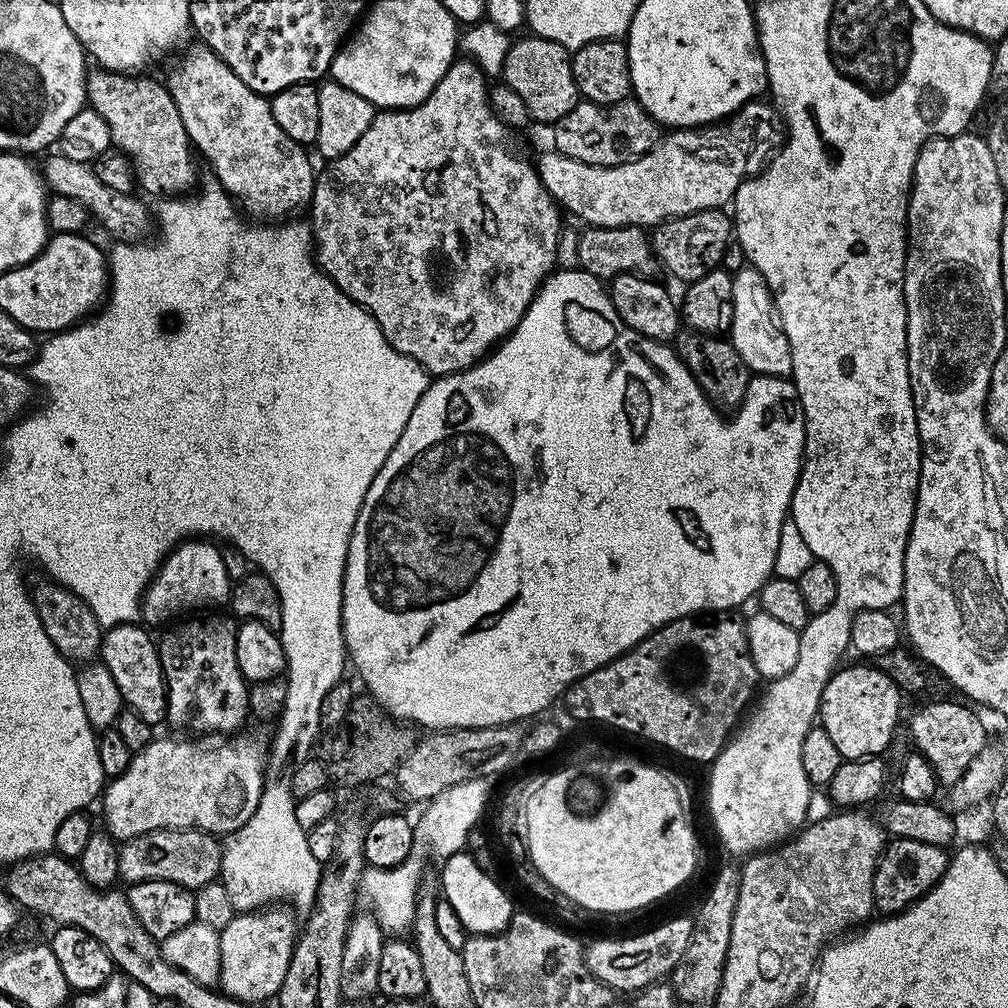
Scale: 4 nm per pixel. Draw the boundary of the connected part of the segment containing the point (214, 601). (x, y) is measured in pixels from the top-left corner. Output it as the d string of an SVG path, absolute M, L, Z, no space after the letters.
M189 538L172 549L144 591L142 620L145 625L160 624L171 616L179 617L197 610L216 610L219 604L229 603L233 581L226 574L221 549L215 546L215 543L204 538Z

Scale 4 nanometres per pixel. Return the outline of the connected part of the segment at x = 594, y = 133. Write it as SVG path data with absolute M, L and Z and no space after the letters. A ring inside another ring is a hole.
M635 98L617 104L595 104L581 99L566 118L556 123L553 132L555 151L590 166L625 164L646 154L662 139L662 125Z

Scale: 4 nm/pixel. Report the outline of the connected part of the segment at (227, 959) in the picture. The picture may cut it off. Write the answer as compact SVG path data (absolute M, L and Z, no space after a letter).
M269 906L254 912L241 912L226 925L219 929L220 933L220 978L219 991L225 996L233 996L241 1000L245 1006L260 1004L263 1000L279 997L282 981L286 978L286 970L290 970L292 949L298 939L297 913L288 906Z

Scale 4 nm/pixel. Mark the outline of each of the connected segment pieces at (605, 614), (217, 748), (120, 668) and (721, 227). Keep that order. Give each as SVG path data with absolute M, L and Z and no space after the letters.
M556 270L556 271L553 271L553 273L552 273L552 275L551 275L551 276L549 276L549 277L547 277L547 279L545 279L545 281L544 281L544 283L543 283L543 284L541 284L541 285L540 285L540 287L539 287L539 289L538 289L538 291L537 291L537 293L536 293L536 295L535 295L535 296L533 296L533 297L532 297L532 301L531 301L531 302L530 302L530 303L529 303L529 304L528 304L528 306L527 306L527 308L525 308L525 309L523 309L523 312L522 312L522 315L521 315L521 316L520 316L520 317L519 317L519 319L517 319L517 321L516 321L516 328L515 328L515 330L513 330L513 332L511 332L511 333L510 333L510 335L508 335L508 336L505 336L505 337L504 337L504 339L503 339L503 340L501 340L501 341L500 341L500 343L499 343L499 344L497 344L497 345L496 345L496 347L495 347L495 349L494 349L494 351L493 351L493 352L492 352L492 353L491 353L491 354L489 354L489 355L487 355L487 356L485 356L485 357L484 357L484 359L483 359L483 360L481 360L481 361L479 361L479 362L477 362L477 363L475 363L475 364L473 364L473 365L472 365L472 367L471 367L471 368L467 368L467 370L466 370L466 371L465 371L465 372L453 372L453 373L452 373L452 375L450 375L450 376L442 376L442 377L439 377L439 378L436 378L436 379L433 379L433 380L432 380L432 381L431 381L431 383L429 383L429 385L428 385L428 389L426 389L426 390L425 390L425 391L424 391L424 393L423 393L423 394L422 394L422 398L421 398L421 399L420 399L420 401L419 401L419 402L418 402L418 406L414 406L414 414L410 414L410 422L406 422L406 430L402 430L402 438L398 438L398 442L397 442L397 443L396 443L396 444L395 444L395 445L394 445L394 446L393 446L393 447L392 447L392 449L391 449L391 450L390 450L390 458L386 458L386 462L385 462L385 463L384 463L384 465L383 465L383 466L382 466L382 470L378 470L378 474L377 474L377 475L376 475L376 477L375 477L375 478L374 478L374 482L370 482L370 490L366 490L366 498L365 498L365 499L364 499L364 501L363 501L363 502L362 502L362 506L361 506L361 507L360 507L360 509L359 509L359 510L358 510L358 518L357 518L357 519L356 519L356 521L355 521L355 522L354 522L354 530L353 530L353 531L352 531L352 537L351 537L351 538L350 538L350 542L349 542L349 543L348 543L348 561L347 561L347 562L346 562L346 566L345 566L345 567L344 567L344 597L343 597L343 598L342 598L342 626L343 626L343 627L344 627L344 647L345 647L345 649L346 649L346 656L347 656L347 659L348 659L348 660L349 660L349 661L350 661L350 664L351 664L351 667L352 667L352 664L353 664L353 666L354 666L354 667L356 667L356 672L357 672L357 674L358 674L358 675L360 675L360 680L361 680L361 682L362 682L362 683L364 683L364 684L365 684L365 686L366 686L366 687L368 687L368 688L365 688L365 689L366 689L366 692L367 692L367 695L370 695L370 696L373 696L373 697L374 697L374 699L375 699L375 700L376 700L376 701L378 701L378 702L379 702L379 704L381 704L381 706L382 706L382 707L384 707L384 709L386 709L386 710L387 710L387 711L388 711L388 712L390 712L390 713L392 713L392 715L393 715L393 716L395 716L395 717L396 717L396 719L397 719L397 720L399 720L399 721L401 721L401 722L411 722L411 723L412 723L412 724L413 724L413 725L416 725L416 726L421 726L421 725L420 725L420 724L425 724L425 726L426 726L426 727L428 727L428 730L447 730L447 729L449 729L449 728L489 728L489 727L490 727L490 726L494 726L494 725L495 725L495 724L515 724L515 723L517 723L517 722L524 722L524 719L526 719L526 718L527 718L527 716L536 716L536 715L538 715L538 714L539 714L539 712L540 712L540 711L542 711L542 710L543 710L543 708L548 708L548 707L550 707L550 706L551 706L551 704L552 704L552 703L554 703L554 702L555 702L555 700L556 700L556 703L557 703L557 701L559 701L559 700L560 700L560 699L561 699L561 697L563 697L563 695L564 695L564 693L565 693L565 692L567 692L567 690L568 690L568 687L569 687L569 686L570 686L570 685L572 685L572 684L573 684L573 682L575 682L575 681L576 681L576 680L581 680L581 678L583 678L583 676L585 676L585 675L586 675L586 674L590 674L590 673L591 673L591 672L593 672L593 671L594 671L594 670L598 670L598 669L599 669L599 668L600 668L600 667L602 667L602 666L603 666L603 664L609 664L609 663L610 663L610 661L611 661L611 660L613 660L613 659L614 659L614 658L618 658L618 657L619 657L619 656L620 656L620 655L621 655L621 654L623 654L623 652L629 652L629 651L630 651L630 650L631 650L631 648L632 648L632 647L633 647L633 646L635 646L635 645L636 645L636 643L637 643L637 642L639 642L639 640L644 640L644 639L646 639L646 638L647 638L647 637L648 637L648 636L649 636L649 634L650 634L650 633L651 633L651 632L655 632L655 631L656 631L656 629L658 629L658 628L661 628L661 626L662 626L662 625L663 625L663 624L669 624L669 623L670 623L670 622L671 622L671 621L672 621L672 620L680 620L680 619L681 619L681 618L682 618L682 617L683 617L683 616L694 616L694 615L697 615L697 614L708 614L708 613L711 613L711 612L712 612L712 611L713 611L713 610L736 610L736 609L732 609L732 608L736 608L736 607L738 607L738 606L739 606L739 604L744 604L744 603L746 603L746 602L747 602L747 600L748 600L748 599L750 599L750 598L751 598L751 596L752 596L752 599L753 599L753 597L755 597L755 596L756 596L756 595L757 595L757 593L759 593L759 591L760 591L760 588L761 588L761 587L762 587L762 586L763 586L763 585L764 585L764 584L765 584L765 582L767 582L767 580L768 580L768 579L769 579L769 578L770 578L770 577L771 577L771 576L772 576L772 575L773 575L773 571L772 571L772 567L773 567L773 566L774 566L774 558L775 558L775 557L776 557L776 555L777 555L777 554L778 554L778 534L782 534L782 526L783 526L783 525L784 525L784 521L785 521L785 520L787 520L787 519L789 519L789 516L790 516L790 509L791 509L791 506L792 506L792 495L793 495L793 494L794 494L794 490L795 490L795 489L796 489L796 482L797 482L797 479L798 479L798 473L799 473L799 470L800 470L800 465L801 465L801 463L802 463L802 457L803 457L803 454L804 454L804 411L803 411L803 410L802 410L802 406L801 406L801 405L800 405L800 399L799 399L799 398L798 398L798 394L797 394L797 393L796 393L796 386L795 386L795 384L793 384L793 383L792 383L792 381L791 381L791 379L788 379L788 378L785 378L785 377L783 377L783 376L757 376L757 375L753 375L753 377L752 377L752 380L751 380L751 381L750 381L750 383L748 383L748 398L747 398L747 400L744 400L744 401L742 401L742 403L740 403L740 406L739 406L739 408L737 408L737 409L735 409L735 412L734 412L734 415L733 415L733 416L736 416L736 417L734 417L734 418L733 418L733 420L723 420L723 418L722 418L722 417L720 417L720 416L723 416L723 415L721 415L721 413L720 413L720 412L719 412L719 411L717 411L717 409L716 409L716 408L715 408L715 407L714 407L714 405L713 405L713 403L712 403L712 401L711 401L711 400L709 400L709 399L708 399L708 395L706 395L706 394L705 394L705 393L704 393L704 391L703 391L703 390L701 390L701 388L700 388L700 387L699 387L699 386L698 386L698 382L694 382L694 378L693 378L693 377L692 377L692 375L691 375L691 374L690 374L690 370L686 370L686 366L685 366L685 365L684 365L684 363L682 363L682 361L680 361L680 357L679 357L679 356L677 356L677 355L676 355L676 353L675 353L675 351L673 351L673 349L672 349L672 348L671 348L671 347L669 347L669 345L668 345L668 344L667 344L667 343L664 343L664 342L661 342L661 341L659 341L659 340L651 340L651 339L650 339L650 338L646 338L646 337L645 337L645 336L643 336L643 335L642 335L642 334L638 334L638 333L637 333L637 332L635 332L635 331L634 331L634 330L630 330L630 326L626 326L626 322L622 322L622 318L618 318L618 310L614 310L614 306L613 306L613 305L612 305L612 297L611 297L611 295L610 295L610 292L609 292L609 289L608 289L608 288L607 288L607 287L605 287L605 285L604 285L604 284L603 284L603 283L602 283L602 282L601 282L601 281L600 281L600 279L598 279L598 278L597 278L597 277L596 277L596 276L595 276L595 275L594 275L594 274L590 274L590 273L589 273L589 272L586 272L586 271L583 271L583 270L575 270L575 271L576 271L576 272L564 272L564 271L568 271L568 270Z
M236 734L231 738L192 738L196 740L152 739L142 751L133 755L130 766L120 776L107 781L102 792L106 831L118 842L133 840L147 832L163 828L197 828L224 838L250 822L258 810L264 785L264 766L268 762L267 739Z
M139 623L111 625L104 632L98 660L114 677L127 711L138 714L138 718L146 718L148 724L159 726L165 723L168 714L168 687L164 681L160 649L154 636L152 640L147 631L151 632Z
M711 208L673 220L663 220L655 225L651 229L650 239L659 267L683 282L697 280L711 268L721 267L726 246L734 240L734 220L726 213L719 208Z

